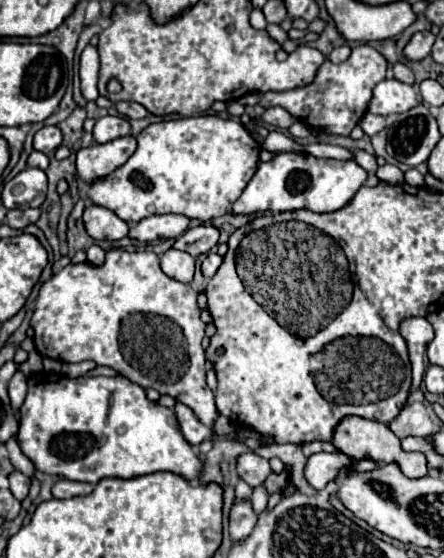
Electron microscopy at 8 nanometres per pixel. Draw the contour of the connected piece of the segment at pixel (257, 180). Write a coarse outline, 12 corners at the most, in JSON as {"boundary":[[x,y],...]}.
{"boundary":[[280,153],[230,213],[342,209],[364,185],[352,159]]}

